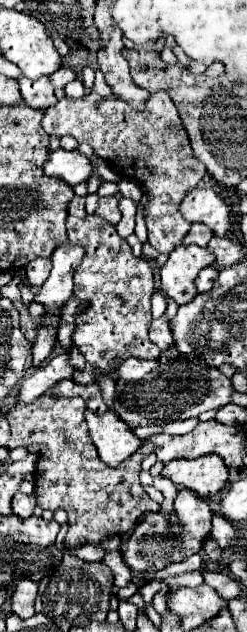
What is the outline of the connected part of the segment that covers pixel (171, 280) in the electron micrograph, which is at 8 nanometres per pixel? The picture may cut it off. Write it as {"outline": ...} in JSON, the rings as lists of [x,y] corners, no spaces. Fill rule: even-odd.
{"outline":[[[176,245],[168,255],[168,261],[160,269],[162,293],[174,299],[178,305],[188,303],[196,295],[194,279],[198,273],[214,263],[214,255],[198,245]]]}

